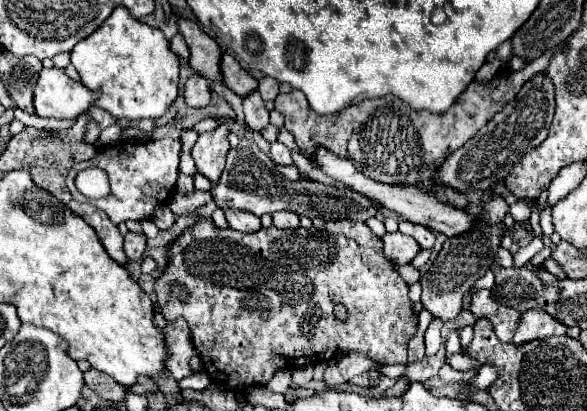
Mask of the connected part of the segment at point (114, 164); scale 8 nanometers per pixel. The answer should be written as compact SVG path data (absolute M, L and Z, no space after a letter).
M162 137L162 139L150 139L148 143L118 141L114 145L102 147L90 161L74 163L66 177L66 187L76 201L82 201L82 193L74 185L76 173L88 167L98 167L106 171L108 175L110 193L104 199L96 199L94 205L102 209L112 219L114 225L126 223L126 221L146 221L146 219L152 219L154 209L166 203L166 199L170 197L170 191L174 189L176 179L178 179L178 163L180 163L180 141L178 139Z

